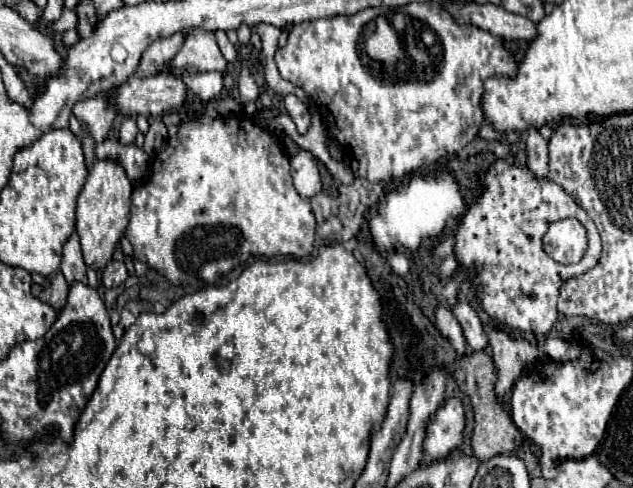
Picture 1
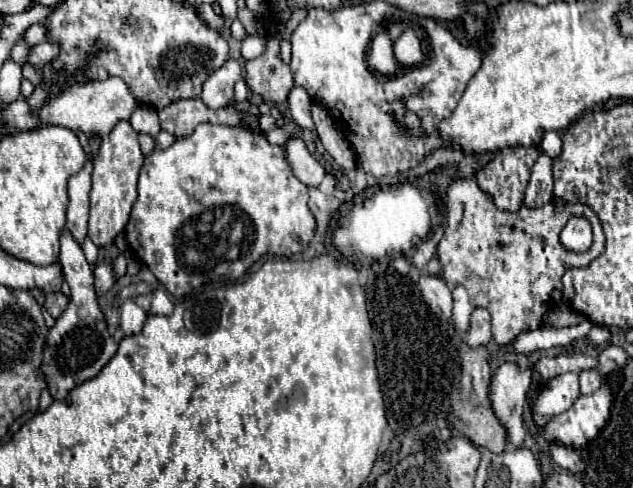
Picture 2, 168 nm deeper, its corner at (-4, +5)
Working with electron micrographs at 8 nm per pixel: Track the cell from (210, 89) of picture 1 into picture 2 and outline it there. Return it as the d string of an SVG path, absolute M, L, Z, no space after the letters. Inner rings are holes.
M227 60L221 68L217 68L209 78L203 82L201 100L211 110L225 108L227 102L233 98L233 84L241 78L241 66L235 60Z

